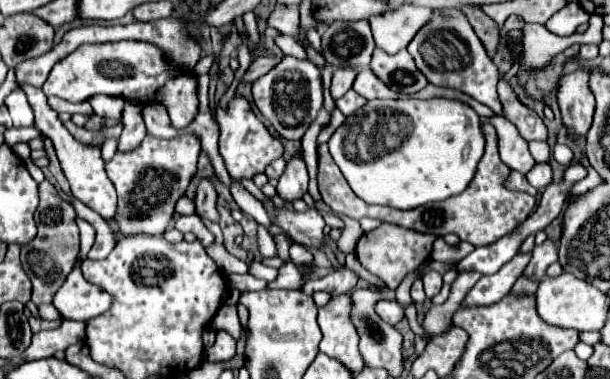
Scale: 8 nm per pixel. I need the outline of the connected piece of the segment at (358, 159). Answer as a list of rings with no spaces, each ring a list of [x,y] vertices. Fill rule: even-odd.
[[[402,97],[368,101],[360,111],[346,117],[328,141],[328,147],[332,159],[360,199],[394,209],[416,209],[424,203],[460,195],[476,173],[476,165],[484,155],[484,143],[480,117],[468,103],[446,97]]]

